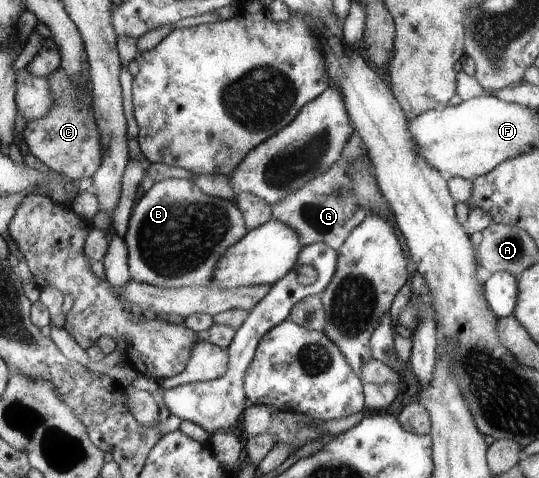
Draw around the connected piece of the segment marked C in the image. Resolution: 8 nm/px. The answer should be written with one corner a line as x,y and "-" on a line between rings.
56,69
47,76
48,84
52,88
52,108
38,120
27,122
22,132
24,144
27,146
30,154
38,158
44,166
54,170
60,175
64,175
71,180
79,182
82,178
90,178
96,170
99,170
102,164
104,151
102,140
100,140
100,129
96,120
94,120
94,110
92,110
92,83
86,78
86,82
74,84
64,70

